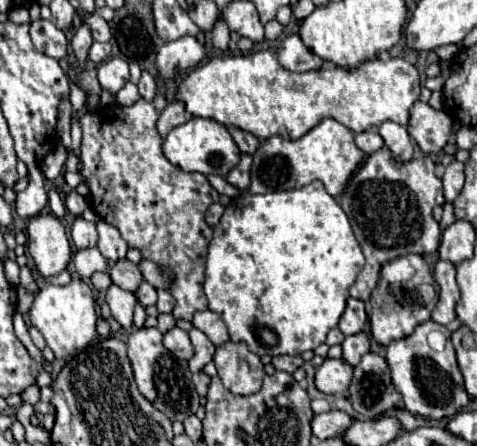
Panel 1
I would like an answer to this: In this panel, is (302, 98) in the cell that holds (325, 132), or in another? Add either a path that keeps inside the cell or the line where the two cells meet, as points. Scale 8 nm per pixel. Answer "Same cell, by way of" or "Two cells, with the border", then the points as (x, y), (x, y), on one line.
Two cells, with the border (261, 142), (273, 136), (281, 136), (285, 140), (298, 140), (327, 118), (337, 120), (337, 122), (349, 128), (354, 134)

